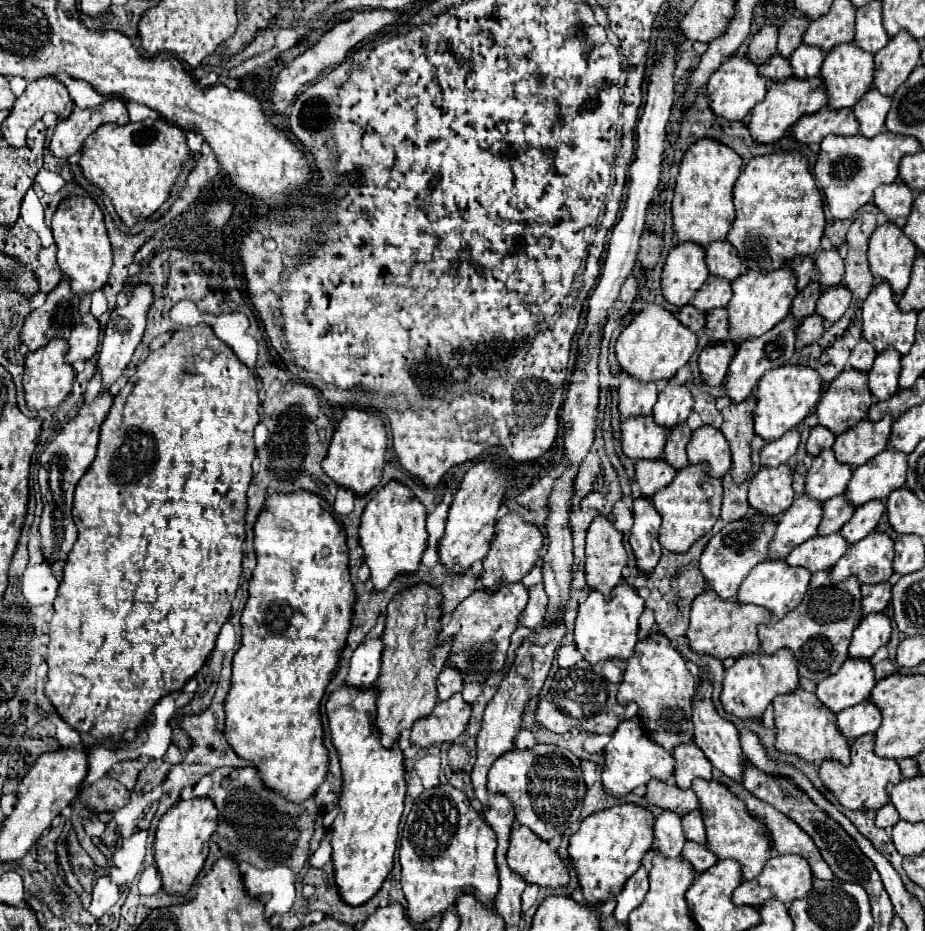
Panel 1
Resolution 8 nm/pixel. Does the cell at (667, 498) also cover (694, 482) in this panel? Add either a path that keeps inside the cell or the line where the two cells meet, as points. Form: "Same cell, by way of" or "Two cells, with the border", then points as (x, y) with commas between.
Same cell, by way of (677, 486)

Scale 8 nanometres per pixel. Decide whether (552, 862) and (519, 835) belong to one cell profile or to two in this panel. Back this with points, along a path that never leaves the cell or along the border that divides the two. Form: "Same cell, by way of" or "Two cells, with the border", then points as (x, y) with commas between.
Same cell, by way of (532, 851)

